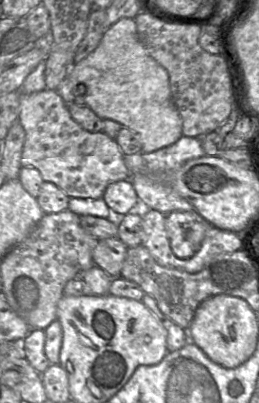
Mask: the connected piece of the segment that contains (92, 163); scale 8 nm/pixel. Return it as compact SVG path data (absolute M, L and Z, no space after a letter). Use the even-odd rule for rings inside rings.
M57 90L20 93L19 122L25 131L22 167L36 168L44 181L61 188L70 198L99 199L111 183L130 179L125 155L103 131L89 132L70 115Z

